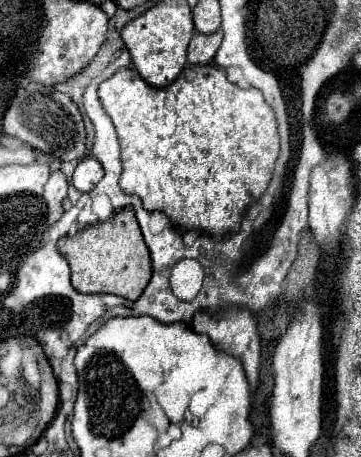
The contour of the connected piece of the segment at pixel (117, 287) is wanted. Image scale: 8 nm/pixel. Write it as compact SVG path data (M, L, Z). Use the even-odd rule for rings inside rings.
M122 209L96 227L86 227L74 237L58 241L58 251L66 257L72 271L72 287L80 293L114 293L136 301L152 277L150 253L144 245L140 225L132 209Z

